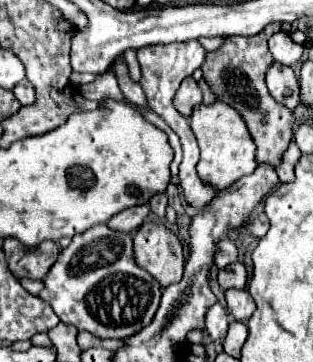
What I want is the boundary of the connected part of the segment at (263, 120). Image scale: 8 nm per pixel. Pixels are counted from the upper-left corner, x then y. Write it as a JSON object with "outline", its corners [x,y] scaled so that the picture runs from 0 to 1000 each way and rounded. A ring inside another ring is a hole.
{"outline":[[[869,64],[843,86],[850,97],[831,91],[831,97],[799,108],[799,141],[805,141],[799,163],[767,163],[760,169],[760,163],[728,157],[728,152],[716,152],[709,163],[703,157],[684,163],[684,146],[665,146],[658,169],[645,174],[652,218],[671,235],[677,257],[709,285],[728,285],[735,296],[748,296],[773,318],[773,329],[780,329],[780,340],[786,340],[786,351],[792,351],[792,362],[799,362],[799,373],[818,395],[818,445],[824,450],[856,450],[869,461],[882,461],[895,450],[901,423],[920,412],[920,401],[933,390],[933,373],[939,373],[939,312],[927,301],[901,296],[895,285],[882,285],[869,273],[869,262],[856,257],[850,229],[843,229],[843,202],[869,174],[869,152],[850,130],[850,108],[869,102],[888,80],[895,75]]]}

